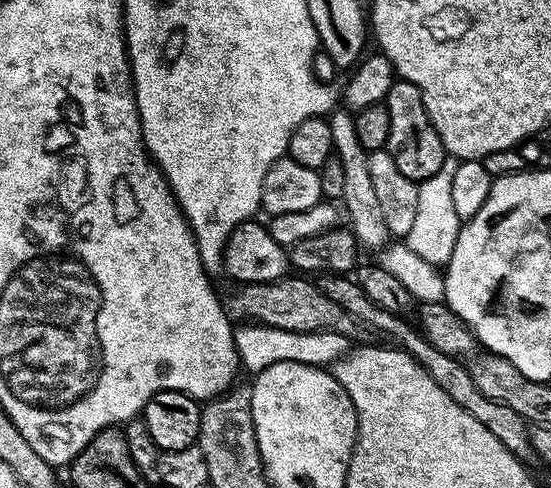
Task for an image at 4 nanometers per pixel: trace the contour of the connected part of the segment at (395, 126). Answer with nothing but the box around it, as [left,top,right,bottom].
[385,79,447,182]

